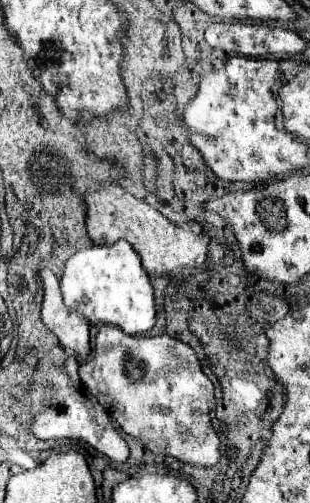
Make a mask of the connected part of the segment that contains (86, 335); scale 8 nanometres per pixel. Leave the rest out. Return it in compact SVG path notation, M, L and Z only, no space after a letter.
M42 269L40 277L44 281L44 325L58 337L62 347L72 349L80 359L86 359L90 355L90 325L78 313L64 307L60 283L52 271Z

